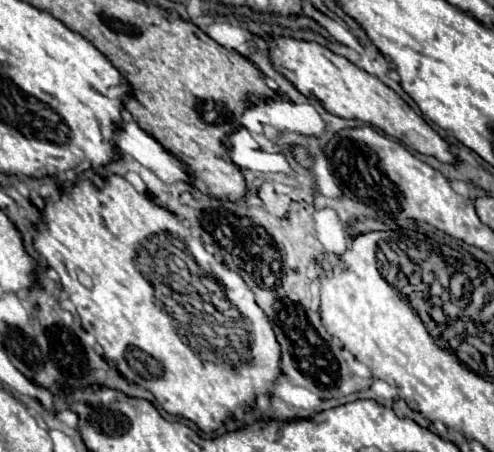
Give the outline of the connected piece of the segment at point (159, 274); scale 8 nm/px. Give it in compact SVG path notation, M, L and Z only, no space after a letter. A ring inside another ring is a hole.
M110 176L110 178L106 178L102 188L98 188L98 186L94 186L94 184L84 184L84 186L74 184L74 186L70 188L70 194L60 194L60 200L58 200L58 202L54 202L52 198L46 198L46 200L44 200L44 208L42 208L42 212L40 212L40 224L42 224L42 228L36 228L38 234L36 234L36 238L34 238L34 248L36 248L36 252L40 254L40 260L44 260L50 268L54 268L54 270L58 272L58 276L60 276L58 282L60 282L62 290L70 296L72 304L76 306L78 316L80 316L82 323L82 335L80 340L82 340L84 344L87 344L87 338L92 337L93 334L94 336L98 336L96 342L102 346L104 356L116 364L116 370L118 370L126 380L138 384L140 388L150 390L150 392L154 394L154 398L160 402L160 406L162 406L168 414L176 414L176 416L182 416L182 418L188 418L188 420L196 422L198 428L200 428L202 432L214 432L214 430L218 430L218 428L224 424L224 420L226 420L228 416L232 416L232 412L234 412L238 406L248 406L248 404L252 404L252 402L256 400L258 394L268 394L268 392L272 392L272 388L274 388L274 384L276 384L276 376L280 374L280 344L276 342L274 330L272 330L272 326L270 326L266 314L258 308L254 294L248 288L245 281L240 278L238 272L230 272L230 274L228 274L228 270L226 270L222 264L218 264L218 262L214 260L212 254L208 254L208 252L204 250L204 244L200 242L200 238L194 238L194 236L190 234L190 228L186 228L172 212L168 212L166 208L160 207L152 202L148 194L136 192L134 186L132 186L130 182L126 182L122 176ZM194 258L196 258L196 266L202 268L202 274L204 274L204 272L212 272L212 278L214 278L216 282L220 282L222 288L226 288L228 298L226 298L226 296L224 296L224 298L222 298L222 296L216 296L214 292L202 288L202 286L206 286L204 280L202 280L202 276L198 278L198 274L194 274L196 280L190 278L190 276L192 276L192 274L190 274L190 266L194 266L194 262L192 262ZM78 268L90 276L90 280L92 280L92 286L90 286L90 288L84 286L84 284L78 280L78 274L76 274Z

